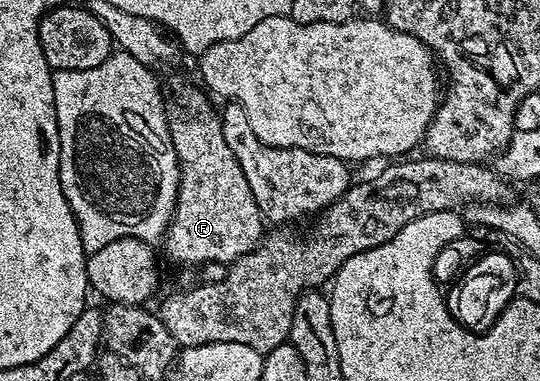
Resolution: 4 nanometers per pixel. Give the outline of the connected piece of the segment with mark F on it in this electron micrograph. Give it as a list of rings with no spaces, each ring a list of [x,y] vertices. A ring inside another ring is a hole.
[[[177,85],[175,108],[173,104],[169,112],[171,144],[179,165],[179,193],[165,245],[168,258],[175,264],[202,266],[217,262],[229,266],[257,247],[265,235],[265,221],[249,182],[245,182],[245,170],[241,170],[225,142],[220,113],[211,105],[212,97],[199,88]]]

